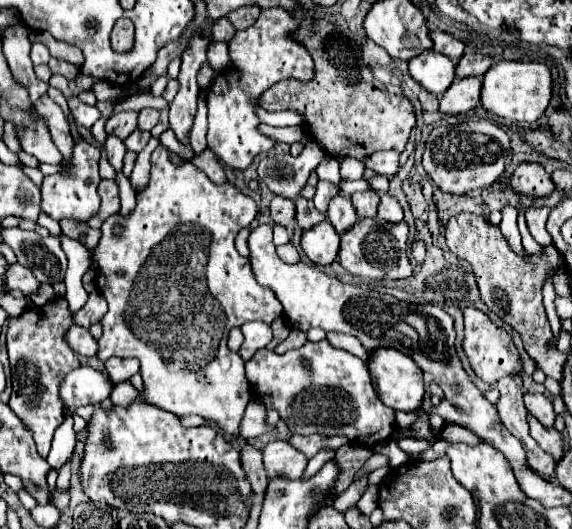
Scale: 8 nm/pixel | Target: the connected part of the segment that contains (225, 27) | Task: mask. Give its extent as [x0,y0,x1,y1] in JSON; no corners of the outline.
[212,17,236,43]

